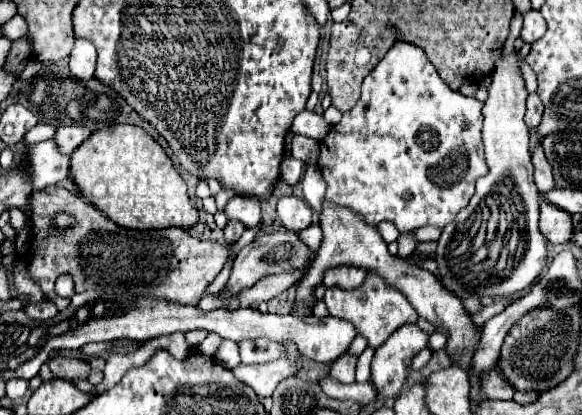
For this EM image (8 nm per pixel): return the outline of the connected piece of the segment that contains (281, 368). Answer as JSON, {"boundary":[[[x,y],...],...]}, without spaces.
{"boundary":[[[278,358],[274,362],[254,364],[254,366],[240,364],[232,372],[236,378],[240,378],[244,384],[248,384],[260,398],[264,398],[264,396],[272,396],[278,382],[296,374],[300,368],[302,368],[300,358],[296,358],[296,360]]]}

